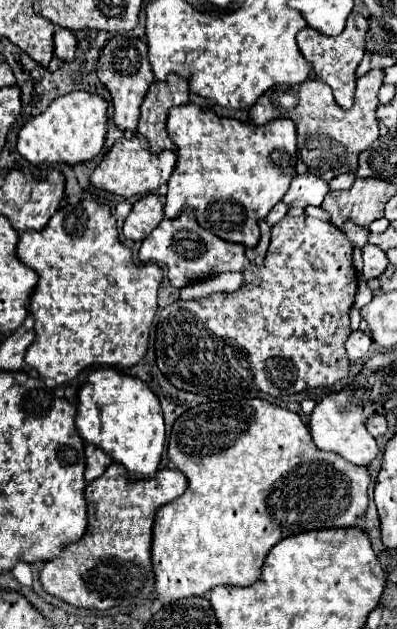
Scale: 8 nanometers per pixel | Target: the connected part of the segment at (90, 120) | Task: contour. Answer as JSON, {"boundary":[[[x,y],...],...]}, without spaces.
{"boundary":[[[71,91],[57,97],[41,115],[27,121],[17,135],[17,151],[33,165],[49,167],[51,163],[83,163],[97,157],[107,133],[107,101],[87,91]]]}

